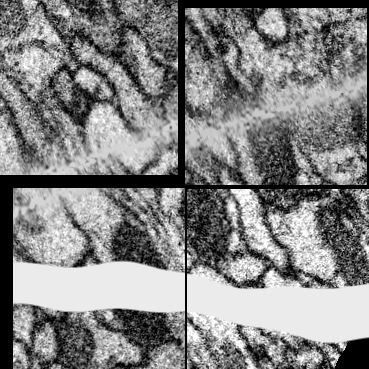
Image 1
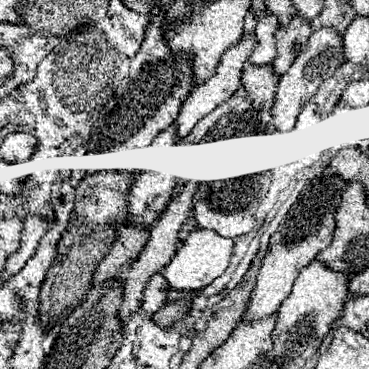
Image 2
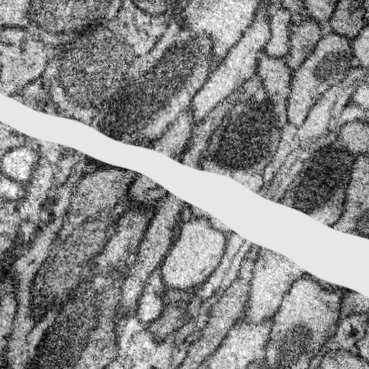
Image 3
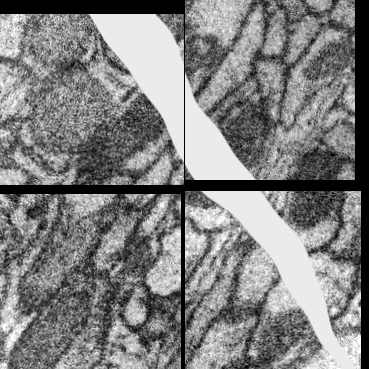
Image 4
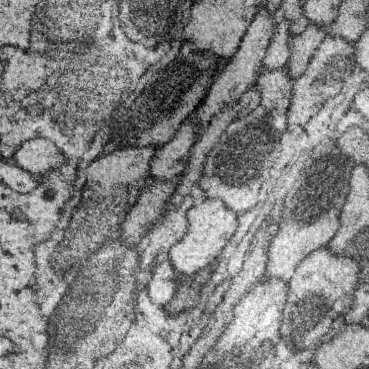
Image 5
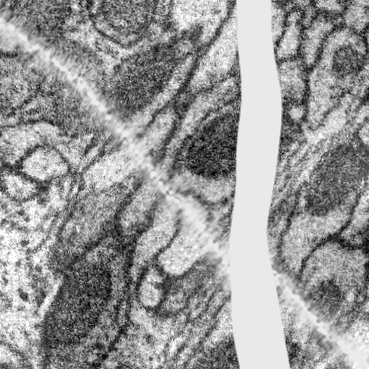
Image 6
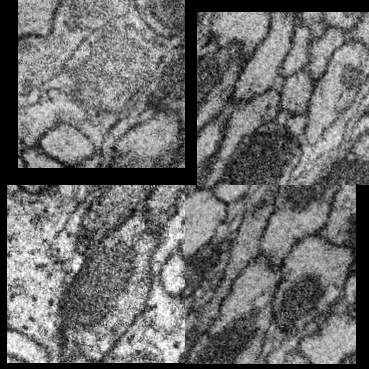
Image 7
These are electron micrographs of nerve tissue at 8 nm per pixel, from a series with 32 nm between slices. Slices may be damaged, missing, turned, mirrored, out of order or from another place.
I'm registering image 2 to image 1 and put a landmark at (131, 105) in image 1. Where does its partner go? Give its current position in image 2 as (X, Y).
(154, 257)

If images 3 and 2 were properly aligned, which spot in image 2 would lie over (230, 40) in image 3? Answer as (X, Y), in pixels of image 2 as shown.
(217, 52)

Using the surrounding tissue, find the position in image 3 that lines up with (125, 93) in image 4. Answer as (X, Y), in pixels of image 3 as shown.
(153, 45)

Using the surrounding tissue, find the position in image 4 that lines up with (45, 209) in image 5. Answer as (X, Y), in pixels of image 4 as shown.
(30, 225)

